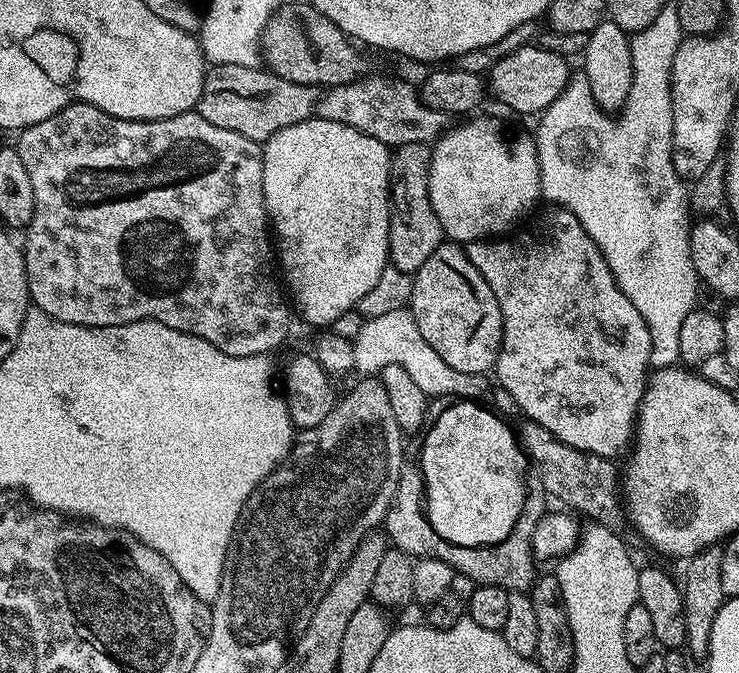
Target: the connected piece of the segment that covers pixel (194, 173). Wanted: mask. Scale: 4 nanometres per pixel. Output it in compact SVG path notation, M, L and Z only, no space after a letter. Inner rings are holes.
M79 102L68 104L62 110L58 110L58 114L54 114L42 122L34 122L34 126L19 129L17 136L20 137L14 141L16 153L18 154L18 158L22 158L22 166L26 166L26 174L30 174L30 186L34 186L34 218L29 222L26 229L28 237L22 240L24 265L26 266L26 274L28 275L28 294L31 303L35 307L41 308L51 320L57 320L63 324L77 324L78 326L86 326L87 328L118 326L119 324L129 324L130 322L138 322L139 320L157 320L179 332L194 334L198 338L210 342L210 346L218 346L218 350L222 350L222 354L230 354L231 356L262 356L272 354L272 351L287 338L288 308L290 312L290 304L286 299L286 292L282 287L282 280L278 275L277 265L274 263L274 244L270 239L270 221L268 219L268 211L264 205L264 195L262 194L264 154L261 145L257 141L250 138L242 138L242 134L234 134L234 130L222 130L222 126L214 126L214 122L206 122L206 118L202 118L199 112L195 110L183 112L170 118L162 118L161 120L127 120L126 118L114 118L110 114L98 110L98 106L90 106L89 104Z

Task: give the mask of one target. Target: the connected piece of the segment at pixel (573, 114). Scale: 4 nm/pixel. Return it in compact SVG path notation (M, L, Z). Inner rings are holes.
M666 6L658 14L658 18L654 22L650 22L650 26L646 26L646 30L635 33L631 37L632 74L630 83L632 85L628 88L624 109L621 110L617 120L611 120L604 113L607 111L597 102L593 81L587 75L584 75L585 77L573 75L569 79L566 90L562 90L562 94L558 94L558 98L554 98L554 102L550 102L550 106L545 112L539 113L540 125L537 126L536 132L534 131L538 166L540 167L540 191L543 199L545 201L548 199L549 205L570 210L570 214L574 214L574 218L578 218L578 222L582 222L582 230L586 230L586 234L590 234L590 238L594 238L594 242L598 246L598 250L602 252L602 258L606 258L606 266L610 266L622 294L626 294L626 298L630 298L630 302L634 302L634 310L638 310L638 314L642 314L642 318L650 330L650 338L652 339L650 365L656 370L671 368L680 360L678 337L682 330L682 321L685 320L686 314L690 314L697 307L696 295L702 292L700 279L694 270L694 258L690 258L690 219L688 220L688 216L690 217L690 192L686 187L686 181L674 170L674 162L672 161L672 135L674 134L672 59L674 54L678 52L678 46L685 38L686 33L682 30L682 22L678 22L675 7Z

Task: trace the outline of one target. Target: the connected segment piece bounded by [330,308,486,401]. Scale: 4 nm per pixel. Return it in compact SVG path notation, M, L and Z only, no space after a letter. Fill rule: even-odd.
M408 308L367 319L359 311L353 310L342 314L342 318L335 320L330 328L340 336L354 338L352 344L357 373L378 374L386 366L397 364L402 366L402 370L406 370L406 374L410 374L410 378L414 378L414 383L430 398L452 396L448 398L475 401L479 397L476 395L484 388L485 373L466 374L442 362L438 350L434 350L434 346L430 346L430 342L422 338L422 330L418 330L418 322L414 322L414 314Z

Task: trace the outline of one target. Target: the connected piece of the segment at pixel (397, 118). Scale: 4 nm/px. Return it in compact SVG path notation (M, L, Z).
M375 74L327 89L317 99L315 115L321 120L354 126L362 134L370 134L370 138L378 138L378 142L389 146L406 142L431 145L446 131L444 113L430 110L430 106L422 103L420 93L413 85L411 88L404 80L387 80Z

